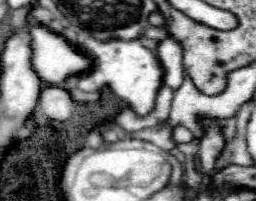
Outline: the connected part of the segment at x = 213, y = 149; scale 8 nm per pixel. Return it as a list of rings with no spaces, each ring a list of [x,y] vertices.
[[[204,122],[206,124],[206,136],[200,142],[200,170],[202,174],[208,174],[214,164],[218,154],[224,148],[224,140],[220,136],[220,126],[216,122]]]

